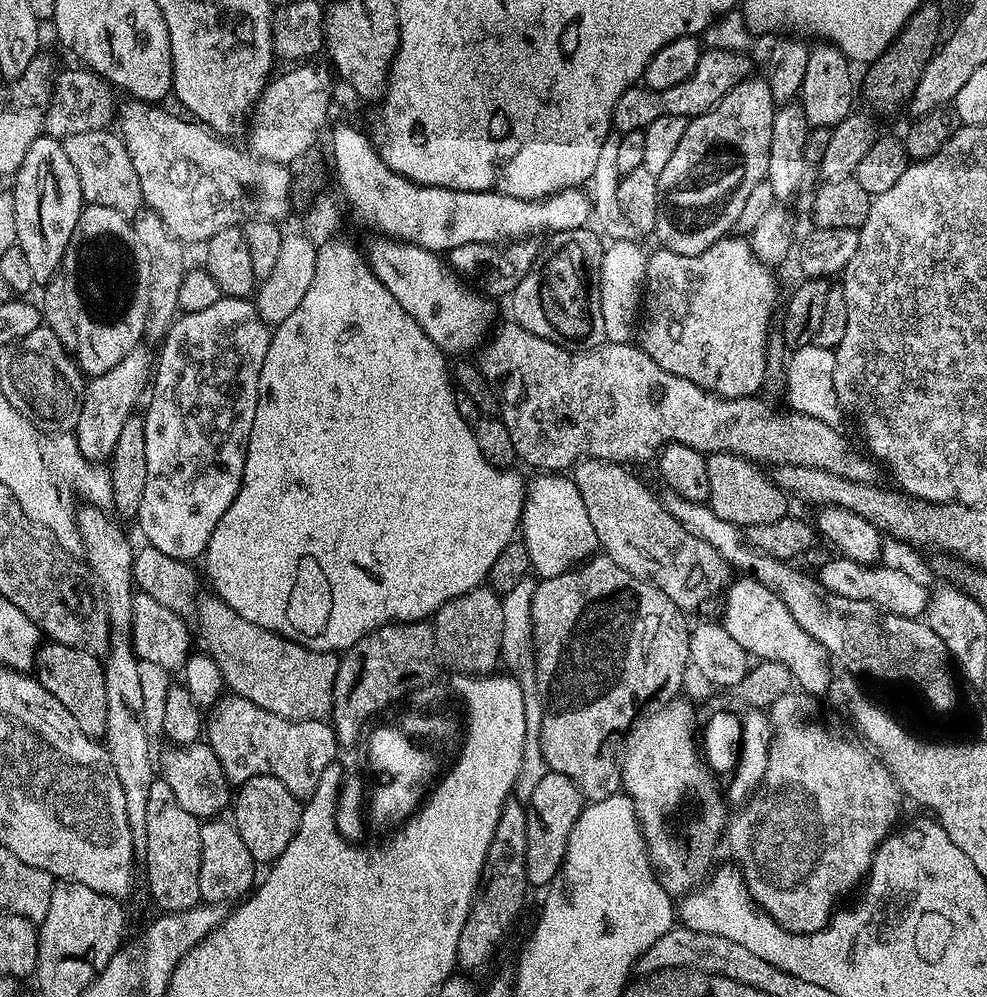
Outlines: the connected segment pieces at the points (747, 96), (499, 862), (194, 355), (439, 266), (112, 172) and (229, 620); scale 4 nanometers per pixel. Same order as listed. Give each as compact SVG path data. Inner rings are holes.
M753 74L748 79L738 82L738 86L734 86L725 94L715 108L711 108L706 114L691 117L686 126L686 134L682 134L682 139L678 142L674 154L670 157L670 162L658 174L658 222L654 233L655 239L658 238L659 247L666 250L674 250L674 254L686 254L693 256L694 254L702 254L702 250L706 250L710 246L714 246L714 242L724 239L736 228L738 218L742 214L742 206L746 206L746 198L750 198L750 194L754 191L754 186L758 186L758 182L765 180L770 166L770 130L774 122L774 114L778 107L772 98L772 91L768 85L767 79L758 78L759 75Z
M516 798L509 799L502 810L502 818L498 818L494 838L490 838L490 850L482 866L476 899L472 901L472 909L466 918L466 926L462 926L462 934L458 938L456 958L459 967L465 973L472 974L475 968L491 962L496 947L507 938L512 923L519 918L520 911L524 908L524 895L530 892L530 885L526 878L526 858L524 857L528 841L527 829L528 813L525 805Z
M221 295L214 306L207 310L197 312L185 312L177 315L172 328L165 334L159 345L160 356L154 360L154 379L150 384L150 396L152 401L148 404L148 412L143 413L144 425L146 426L146 490L142 493L142 506L138 506L138 514L135 519L140 523L140 532L145 536L151 547L162 550L162 554L170 554L170 558L183 560L185 562L196 562L203 557L204 551L208 549L210 534L214 534L214 526L222 522L222 514L230 510L230 502L238 494L242 486L242 470L246 466L246 450L250 430L254 426L254 414L258 406L258 378L262 374L262 362L266 358L266 350L272 341L272 332L269 325L258 314L255 303L243 296Z
M383 234L373 237L368 244L368 252L366 248L366 259L372 265L373 274L384 283L386 290L390 290L390 294L394 294L402 310L406 310L406 314L410 314L410 318L422 326L426 335L445 354L468 354L471 348L479 349L494 324L493 301L487 295L467 288L464 285L467 283L441 257L440 261L435 251L406 244L403 240L394 240Z
M92 126L83 132L70 132L63 137L62 143L66 150L66 158L78 170L78 182L82 186L82 194L88 204L110 206L110 210L118 210L125 214L136 214L145 207L142 198L142 186L138 186L138 174L134 171L134 162L130 162L130 154L124 141L115 131L104 126Z
M201 595L195 601L194 617L200 626L199 643L201 640L205 650L212 655L223 687L231 695L246 698L254 702L254 706L262 706L262 710L270 710L270 714L278 714L287 720L328 720L332 715L334 682L338 678L340 656L334 652L315 652L277 632L266 630L254 622L246 622L246 618L242 618L242 614L238 614L238 610L230 607L220 596L207 595Z

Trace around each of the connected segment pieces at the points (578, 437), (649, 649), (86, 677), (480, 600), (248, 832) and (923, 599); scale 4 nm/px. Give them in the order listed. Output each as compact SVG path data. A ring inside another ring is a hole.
M507 323L495 325L486 343L479 349L478 363L500 398L498 418L506 430L510 430L517 457L536 468L532 470L556 474L586 459L634 466L632 464L638 460L648 460L651 456L653 459L666 444L681 444L705 454L733 452L753 462L770 462L772 466L810 466L830 470L850 482L877 483L877 465L863 451L860 453L851 448L837 425L818 422L818 418L810 418L810 414L775 408L760 400L759 395L742 398L715 396L686 378L678 378L678 374L670 374L670 370L662 370L650 354L632 342L605 342L596 348L573 350L546 338L538 338L538 334L530 334L530 330L521 324Z
M603 554L593 555L587 562L571 568L569 572L563 572L557 576L543 577L537 583L532 595L532 642L536 651L536 683L538 691L541 697L547 698L544 704L544 721L540 731L542 754L546 758L551 771L558 774L566 774L566 778L570 778L577 784L585 801L602 802L602 798L610 798L621 791L620 765L615 759L612 761L604 753L604 747L607 746L608 739L616 735L619 737L621 733L631 728L634 723L634 717L637 715L636 707L639 704L646 703L651 696L658 695L664 687L668 687L672 694L679 693L676 691L679 690L680 683L684 680L684 667L687 669L690 664L688 659L690 624L687 624L684 620L687 620L685 613L681 612L680 607L674 602L670 602L670 598L666 598L666 594L662 594L662 590L658 590L650 581L630 574L630 570L622 570L622 566L618 566L618 562L614 562Z
M44 642L36 652L34 675L40 685L46 690L50 690L50 694L54 694L54 698L58 698L58 702L62 702L62 706L66 706L66 710L70 710L70 714L74 714L74 722L78 722L79 728L87 736L104 737L106 734L106 678L101 657L95 656L92 652L81 647L75 648L55 642Z
M481 586L446 602L436 611L434 617L436 630L436 650L445 669L456 674L488 674L495 664L501 663L500 647L502 646L502 596L491 586Z
M255 776L239 785L234 792L234 823L238 834L242 834L242 842L246 842L246 850L256 859L257 865L268 866L276 861L290 846L290 838L298 830L300 821L301 801L296 799L278 778L273 776Z
M839 554L833 555L833 560L828 560L821 566L818 571L818 579L822 586L826 586L826 590L842 594L842 598L854 598L858 602L870 602L874 606L878 606L884 612L898 614L899 616L923 617L928 611L928 599L930 597L929 589L924 589L924 584L920 580L915 580L908 572L903 572L900 568L880 568L876 564L859 564L854 562L848 556Z

